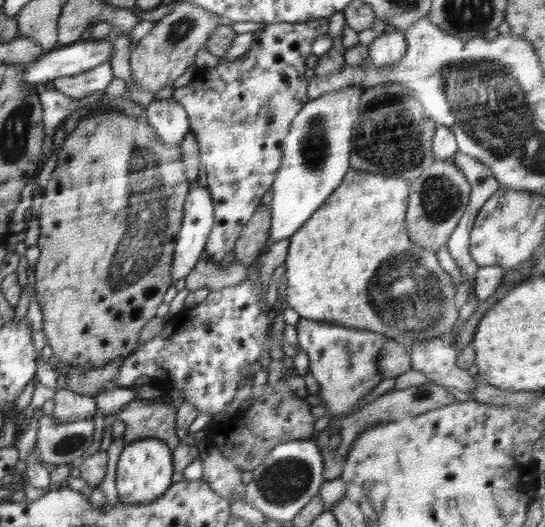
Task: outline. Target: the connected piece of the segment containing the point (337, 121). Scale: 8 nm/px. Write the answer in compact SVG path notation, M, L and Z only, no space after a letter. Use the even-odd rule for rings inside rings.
M351 84L346 90L326 94L316 100L309 100L294 118L283 143L283 157L280 168L276 172L271 186L271 229L269 230L268 244L274 241L290 238L302 225L304 225L323 206L332 191L340 186L344 175L350 170L351 139L354 123L356 123L359 109L359 98L364 89Z

